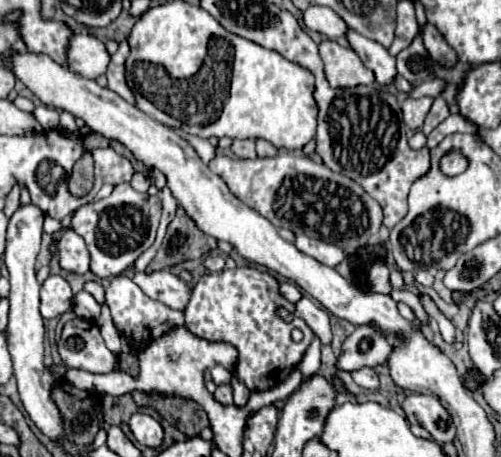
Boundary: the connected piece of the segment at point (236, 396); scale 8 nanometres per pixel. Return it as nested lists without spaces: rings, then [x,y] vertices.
[[[233,377],[231,387],[233,387],[233,405],[235,405],[235,407],[245,407],[247,401],[249,401],[249,393],[251,393],[251,391],[249,391],[243,383],[235,381],[235,377]]]

